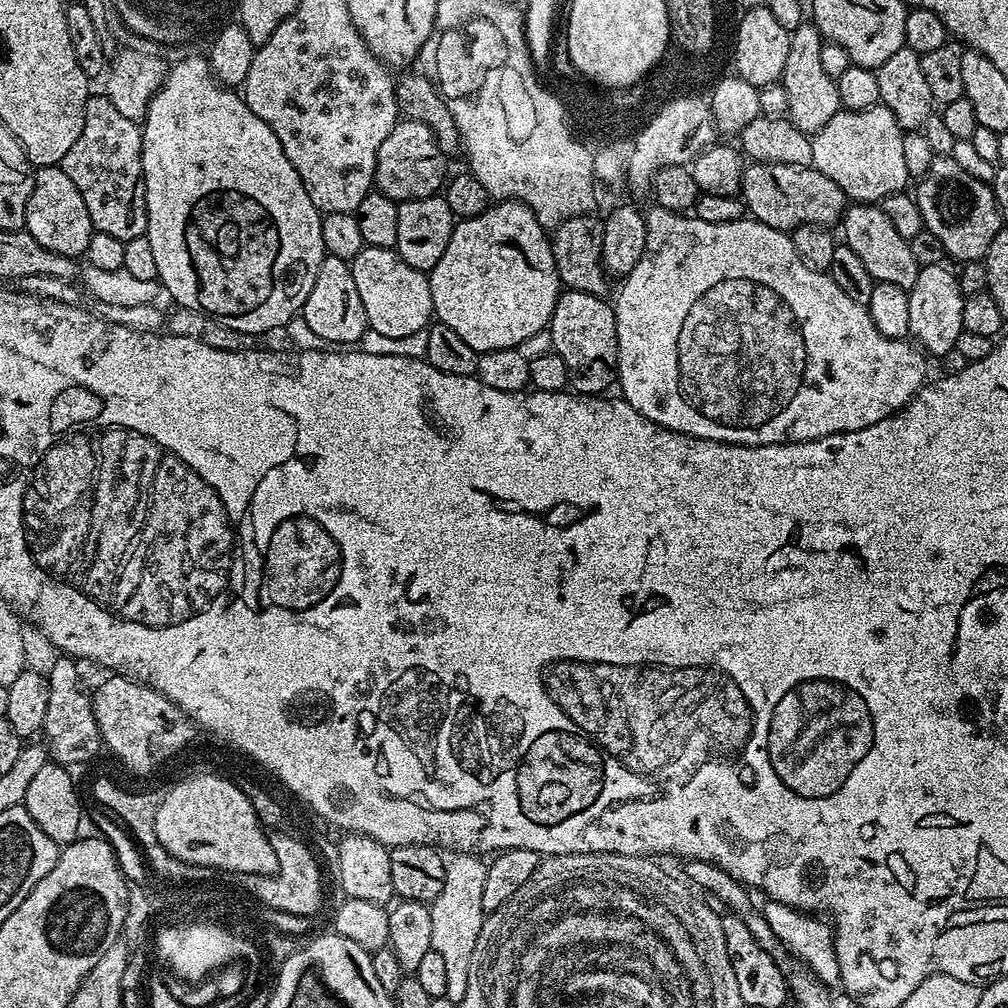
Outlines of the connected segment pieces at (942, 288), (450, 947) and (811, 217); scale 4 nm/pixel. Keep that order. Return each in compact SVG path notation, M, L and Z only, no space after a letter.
M926 266L921 268L913 288L907 291L908 301L910 302L908 336L929 357L933 356L933 358L945 356L951 348L956 346L961 332L964 331L962 306L965 297L960 292L957 273L953 269L951 272L950 269L951 267L948 266Z
M456 854L447 861L444 869L444 885L436 900L431 901L430 907L430 938L432 951L438 953L442 963L446 965L446 996L450 1002L459 1005L462 998L466 998L466 986L470 982L470 958L474 951L474 944L478 939L480 928L483 926L485 910L482 906L482 886L486 886L488 864L476 854Z
M749 163L741 178L740 192L751 219L781 230L791 230L800 224L832 226L835 220L837 223L843 217L846 207L842 189L811 166L799 168L789 164Z

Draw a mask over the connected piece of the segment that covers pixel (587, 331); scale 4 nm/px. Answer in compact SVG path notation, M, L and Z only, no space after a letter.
M561 291L556 299L550 325L552 351L566 362L571 391L585 396L600 396L617 383L618 330L615 307L605 297L594 294Z

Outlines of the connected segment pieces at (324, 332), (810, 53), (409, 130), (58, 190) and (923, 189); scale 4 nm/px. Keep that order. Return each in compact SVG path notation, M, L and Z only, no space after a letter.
M325 255L318 278L314 278L314 290L310 290L304 303L302 319L328 346L355 345L369 331L366 310L362 310L362 298L358 295L358 285L354 282L349 261Z
M803 22L798 26L789 35L788 41L790 50L786 54L786 66L782 77L788 103L786 116L798 130L815 134L822 130L822 126L826 126L826 122L830 122L830 118L834 118L836 112L841 111L838 86L822 67L822 46L825 41L811 22Z
M397 119L394 130L386 134L386 142L378 146L375 191L397 202L435 196L445 187L449 175L447 163L449 161L438 146L434 134L421 120Z
M38 168L34 172L34 186L26 206L24 228L46 250L54 250L63 256L80 258L88 251L88 243L94 231L86 202L78 194L78 186L70 182L63 168Z
M950 154L936 156L929 162L914 195L925 229L938 234L953 261L984 259L990 242L994 242L994 234L998 234L1002 226L991 183L980 181L962 170Z

